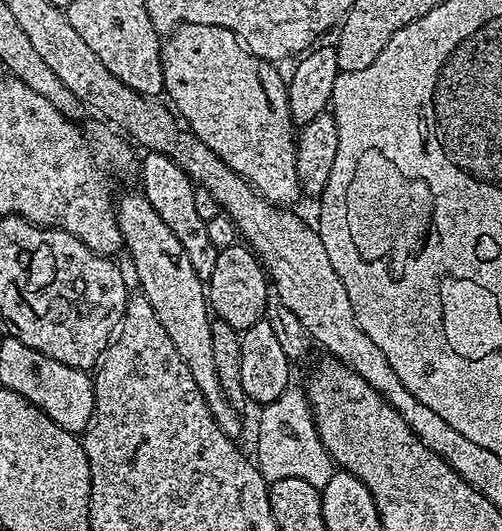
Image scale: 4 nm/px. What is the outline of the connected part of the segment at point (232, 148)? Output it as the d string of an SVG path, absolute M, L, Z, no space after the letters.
M184 23L163 40L160 60L164 78L163 94L168 95L167 102L186 124L187 130L198 136L219 159L226 161L231 171L241 175L266 201L292 205L295 199L301 198L286 79L272 68L275 66L269 60L257 59L249 53L230 29L193 23Z

